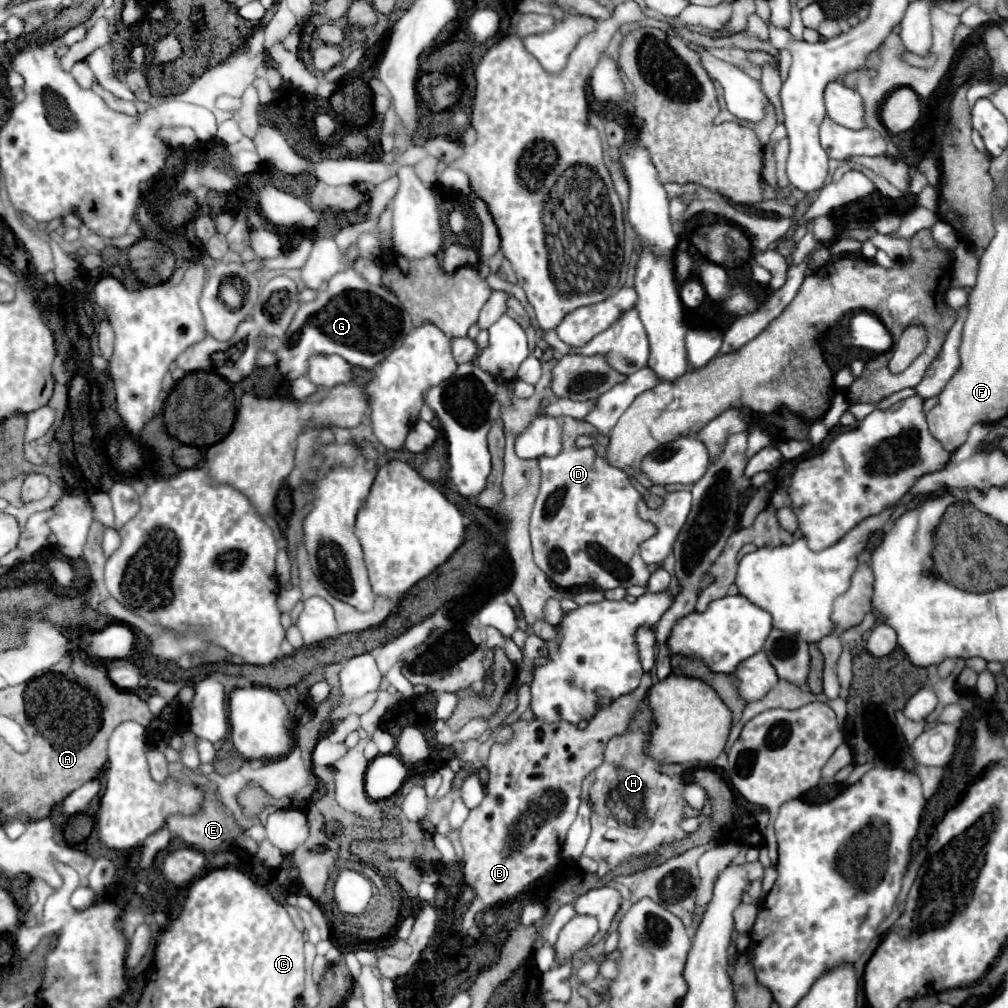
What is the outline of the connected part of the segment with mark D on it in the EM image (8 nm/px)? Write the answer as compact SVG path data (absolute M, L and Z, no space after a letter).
M566 417L562 419L562 427L564 427L562 451L556 457L540 457L542 483L530 521L530 537L536 565L550 577L550 581L568 589L586 583L594 583L604 591L614 587L626 589L630 585L646 587L650 579L650 567L644 565L640 557L640 543L654 535L656 527L654 523L646 523L644 519L638 517L638 503L642 495L636 491L630 477L622 469L608 465L592 449L580 449L575 446L575 440L579 435L596 432L594 426Z

